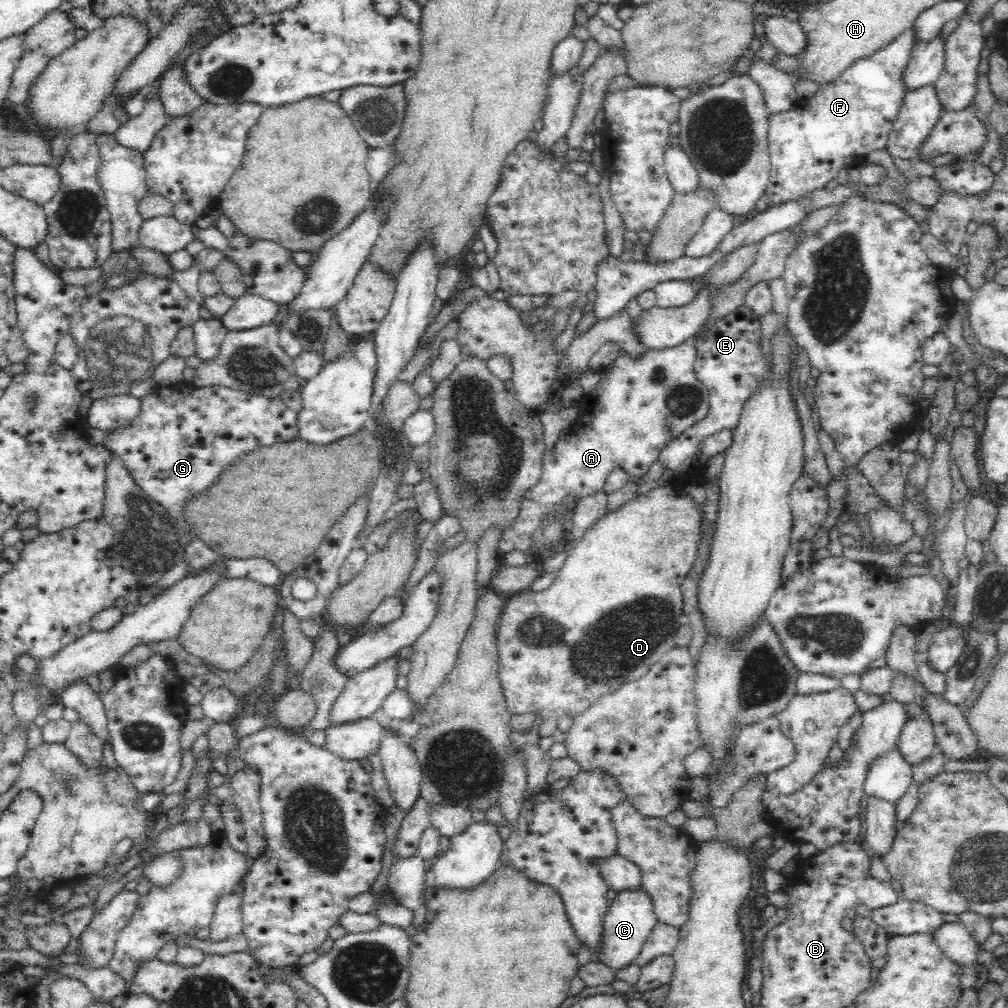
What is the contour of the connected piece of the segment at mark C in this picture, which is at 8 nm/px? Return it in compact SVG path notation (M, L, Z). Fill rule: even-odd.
M644 887L618 891L604 916L602 952L600 952L599 961L616 970L632 964L634 957L640 952L658 921L653 909L652 897L648 895Z

